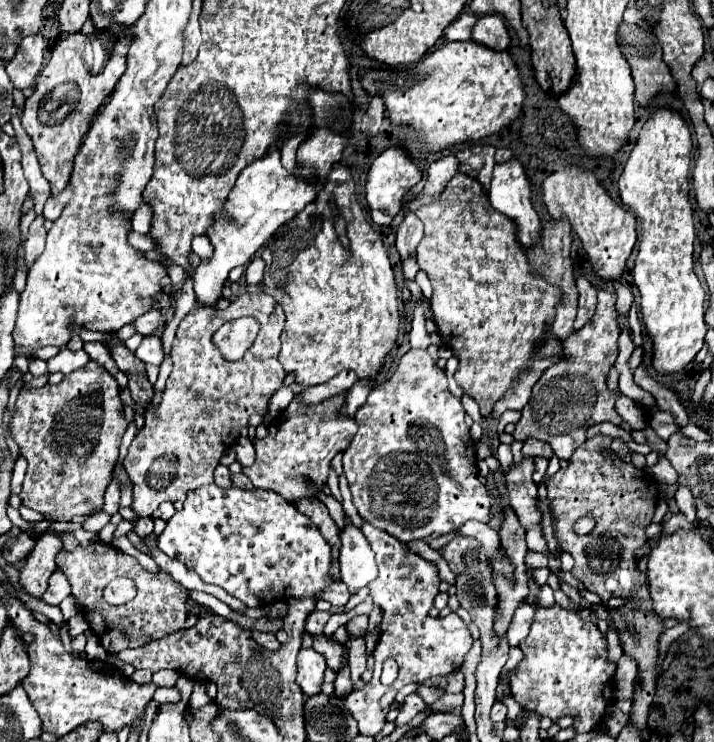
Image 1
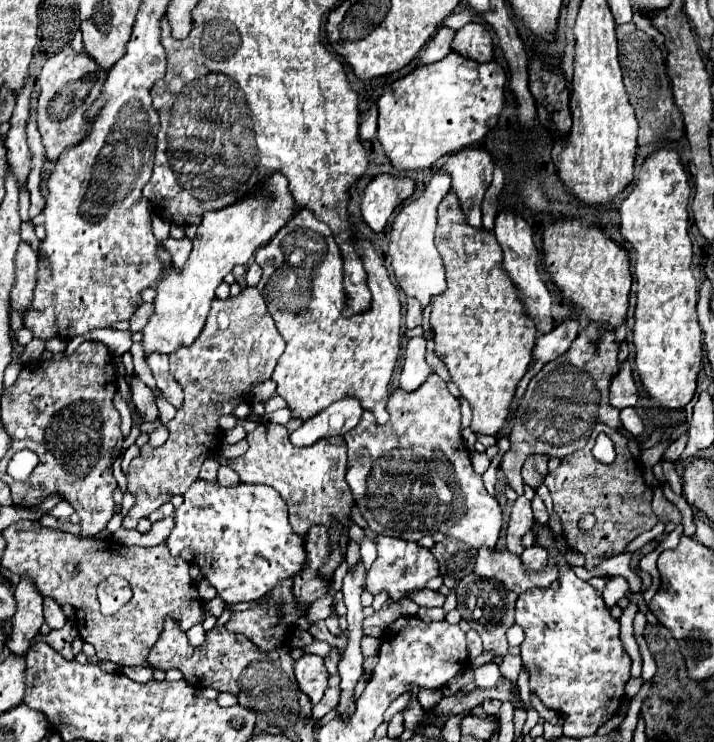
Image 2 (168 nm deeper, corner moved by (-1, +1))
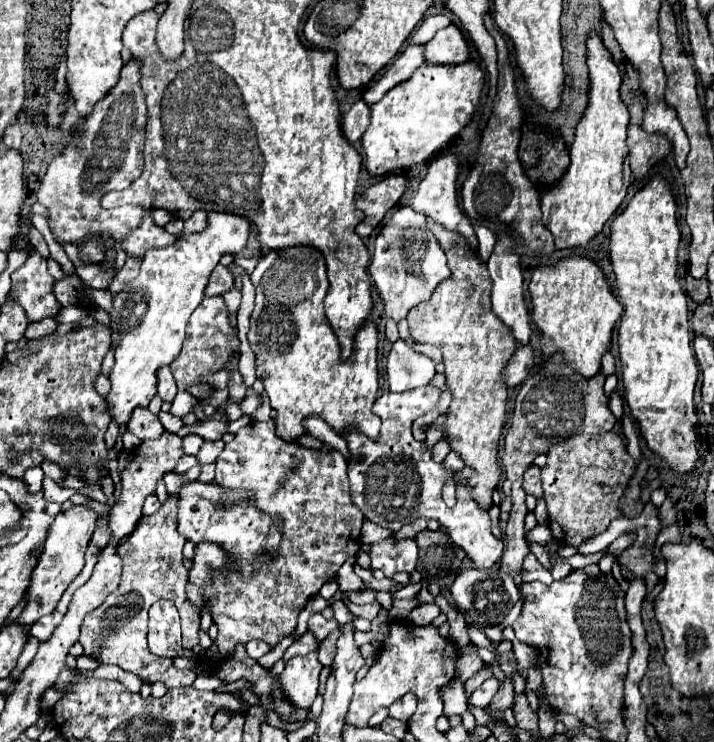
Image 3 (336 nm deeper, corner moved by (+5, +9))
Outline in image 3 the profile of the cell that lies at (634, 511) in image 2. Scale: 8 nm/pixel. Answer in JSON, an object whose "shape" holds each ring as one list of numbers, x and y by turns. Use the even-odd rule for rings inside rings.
{"shape":[[615,432,597,436,575,434,565,442,553,446,547,454,547,466,541,468,545,504,549,510,549,528,561,544,579,546,587,538,607,530,609,522,619,518,617,502,623,496,631,476,635,474,635,460,629,456,625,442]]}

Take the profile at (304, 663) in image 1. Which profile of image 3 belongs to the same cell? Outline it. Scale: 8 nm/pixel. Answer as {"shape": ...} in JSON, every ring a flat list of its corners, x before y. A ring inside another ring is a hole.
{"shape":[[309,652,307,656,295,656,287,662,281,674,281,688,285,698,295,708,311,708,317,696,321,668,323,666,317,660,317,652]]}

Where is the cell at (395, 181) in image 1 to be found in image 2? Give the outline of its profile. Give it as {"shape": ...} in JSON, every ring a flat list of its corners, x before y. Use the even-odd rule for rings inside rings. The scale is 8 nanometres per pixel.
{"shape":[[391,174,375,176,363,194,361,214,371,230,381,232,393,210,413,194,415,182,411,178,397,178]]}

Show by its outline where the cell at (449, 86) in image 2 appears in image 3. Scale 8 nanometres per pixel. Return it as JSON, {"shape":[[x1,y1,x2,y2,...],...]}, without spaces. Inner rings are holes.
{"shape":[[475,62,457,66,419,66,413,76,397,84,381,102,371,106,371,124,361,136,365,164,371,176,385,176,395,170,425,162,435,150,445,148,471,120,485,84,485,74]]}

